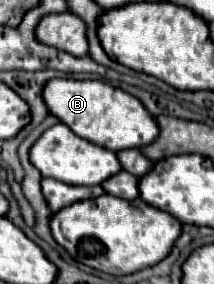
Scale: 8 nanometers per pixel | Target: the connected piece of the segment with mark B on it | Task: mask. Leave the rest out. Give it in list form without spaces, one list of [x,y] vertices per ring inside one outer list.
[[[54,78],[44,86],[42,96],[54,116],[70,126],[78,136],[98,146],[118,152],[126,148],[142,148],[158,136],[158,124],[154,124],[154,116],[146,110],[146,106],[136,96],[110,84],[98,80]]]

